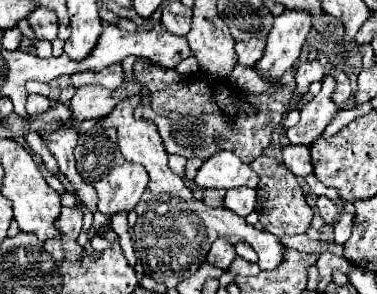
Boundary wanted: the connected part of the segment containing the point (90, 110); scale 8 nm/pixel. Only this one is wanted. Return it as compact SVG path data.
M135 82L123 84L117 90L105 90L105 88L97 88L97 86L83 86L75 92L75 96L69 102L71 108L71 116L73 122L79 126L85 120L91 118L101 118L107 116L107 112L113 110L113 106L133 94L139 94L141 86Z

